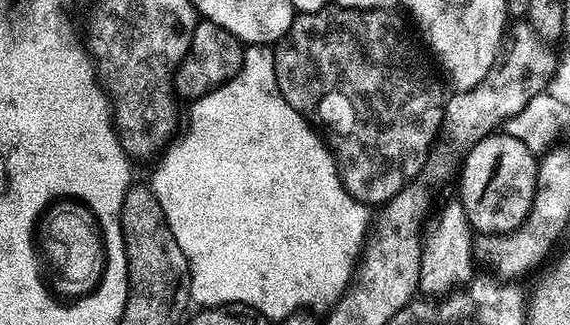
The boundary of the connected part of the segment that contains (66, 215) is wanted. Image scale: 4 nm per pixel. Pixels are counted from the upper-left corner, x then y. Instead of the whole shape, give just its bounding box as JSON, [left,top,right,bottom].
[38,193,111,300]

